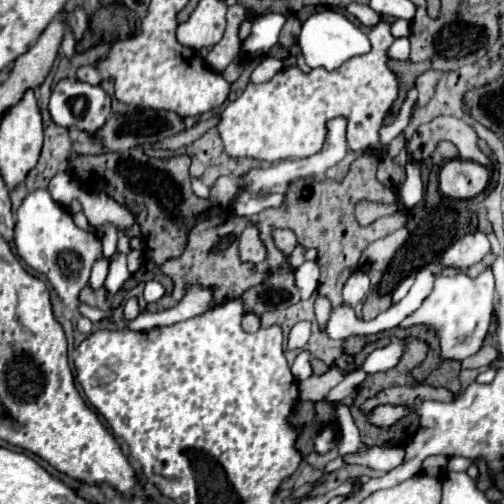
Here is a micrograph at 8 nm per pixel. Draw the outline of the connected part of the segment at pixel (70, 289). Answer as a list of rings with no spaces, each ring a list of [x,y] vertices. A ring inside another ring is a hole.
[[[48,190],[30,192],[20,208],[16,210],[16,226],[14,226],[14,244],[18,256],[36,272],[44,274],[58,296],[66,302],[66,306],[74,312],[80,310],[78,294],[86,286],[90,278],[90,268],[94,260],[102,254],[102,244],[96,234],[80,230],[70,212],[54,202]]]

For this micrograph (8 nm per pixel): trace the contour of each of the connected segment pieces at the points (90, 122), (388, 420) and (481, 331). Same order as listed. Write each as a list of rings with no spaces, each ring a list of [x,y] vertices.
[[[62,80],[52,92],[50,114],[58,126],[74,126],[96,138],[96,132],[112,114],[110,96],[100,86]]]
[[[382,404],[370,413],[369,421],[381,428],[387,429],[407,415],[407,405]]]
[[[436,272],[432,292],[424,298],[422,306],[416,312],[400,322],[400,328],[424,324],[438,338],[440,356],[444,360],[464,360],[468,356],[474,356],[484,344],[488,326],[492,321],[494,292],[494,274],[478,274],[470,278],[468,274],[444,276],[442,272]]]

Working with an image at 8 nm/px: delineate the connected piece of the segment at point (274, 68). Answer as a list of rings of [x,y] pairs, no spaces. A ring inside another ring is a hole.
[[[264,58],[260,66],[256,66],[256,70],[252,72],[252,82],[268,82],[276,72],[282,70],[282,60],[276,58]]]

